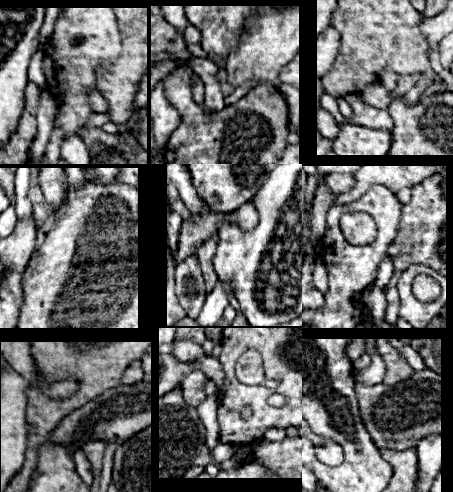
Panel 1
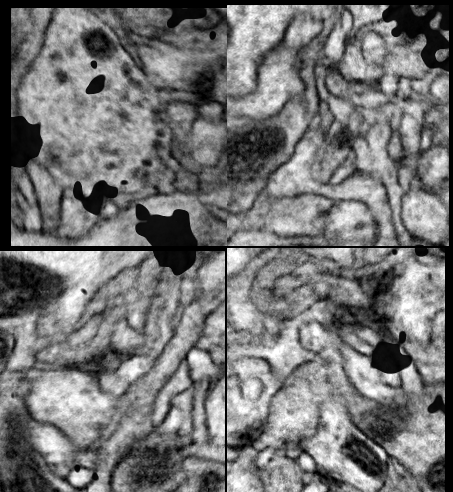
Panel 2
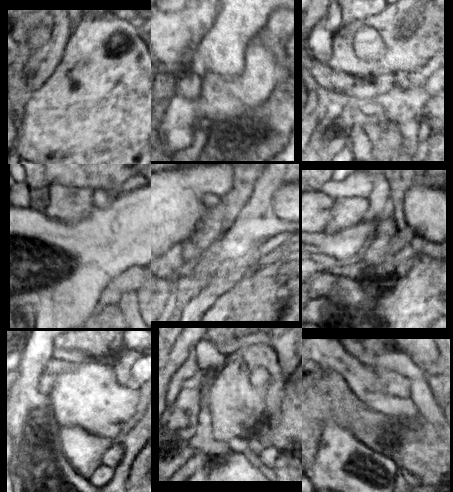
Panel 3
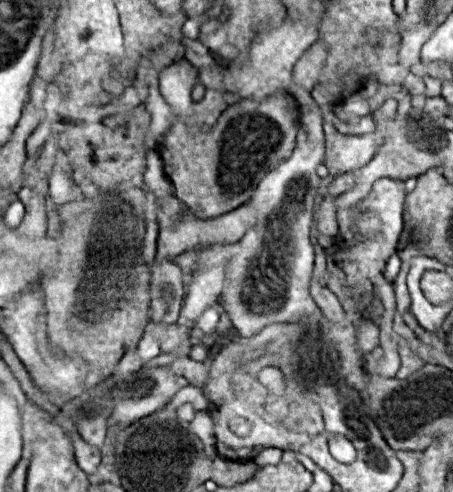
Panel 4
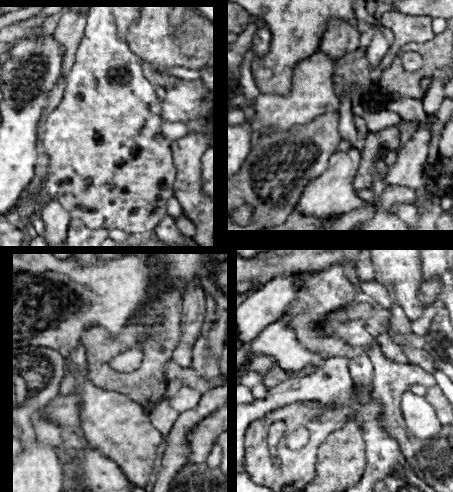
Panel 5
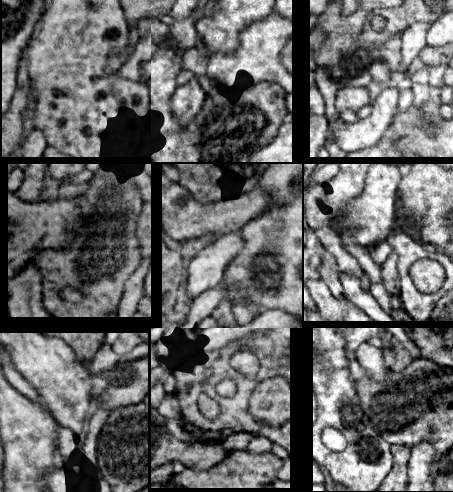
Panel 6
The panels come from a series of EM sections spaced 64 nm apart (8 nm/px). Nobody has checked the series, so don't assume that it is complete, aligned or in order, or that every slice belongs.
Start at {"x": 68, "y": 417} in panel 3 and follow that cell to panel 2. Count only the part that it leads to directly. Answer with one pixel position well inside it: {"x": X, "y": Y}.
{"x": 61, "y": 397}

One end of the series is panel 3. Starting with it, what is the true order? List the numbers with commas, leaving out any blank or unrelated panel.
3, 2, 5, 6, 4, 1

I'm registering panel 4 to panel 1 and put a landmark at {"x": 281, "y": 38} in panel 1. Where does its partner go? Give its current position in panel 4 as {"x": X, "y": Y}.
{"x": 292, "y": 38}

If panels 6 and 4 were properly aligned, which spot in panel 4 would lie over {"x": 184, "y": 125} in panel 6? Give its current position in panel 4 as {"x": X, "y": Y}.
{"x": 200, "y": 141}

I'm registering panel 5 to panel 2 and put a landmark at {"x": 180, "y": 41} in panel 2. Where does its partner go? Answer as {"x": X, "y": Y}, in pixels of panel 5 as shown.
{"x": 202, "y": 67}

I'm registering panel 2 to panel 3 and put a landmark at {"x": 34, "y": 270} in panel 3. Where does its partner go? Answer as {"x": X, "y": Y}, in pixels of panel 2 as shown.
{"x": 23, "y": 297}

